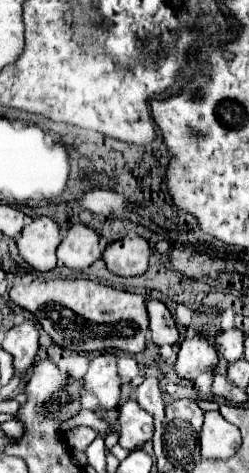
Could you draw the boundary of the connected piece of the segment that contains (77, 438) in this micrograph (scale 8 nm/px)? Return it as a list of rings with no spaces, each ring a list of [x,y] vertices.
[[[78,426],[78,428],[74,428],[74,430],[68,432],[66,440],[68,440],[68,444],[70,444],[70,448],[72,448],[74,452],[84,452],[96,436],[98,436],[98,434],[96,434],[92,428],[88,428],[88,426]]]

